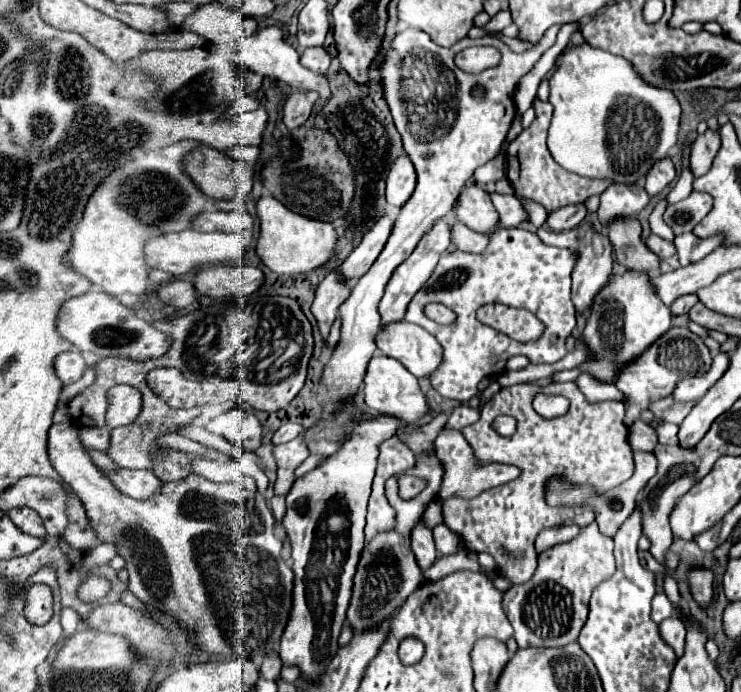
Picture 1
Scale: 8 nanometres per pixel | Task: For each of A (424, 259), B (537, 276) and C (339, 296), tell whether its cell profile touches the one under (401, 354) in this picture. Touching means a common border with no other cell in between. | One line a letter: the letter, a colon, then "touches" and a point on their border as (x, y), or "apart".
A: touches (392, 322)
B: touches (434, 338)
C: apart

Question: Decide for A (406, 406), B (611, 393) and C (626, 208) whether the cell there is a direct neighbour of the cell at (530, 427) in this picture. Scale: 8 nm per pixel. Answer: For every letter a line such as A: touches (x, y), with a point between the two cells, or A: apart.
A: apart
B: touches (597, 402)
C: apart

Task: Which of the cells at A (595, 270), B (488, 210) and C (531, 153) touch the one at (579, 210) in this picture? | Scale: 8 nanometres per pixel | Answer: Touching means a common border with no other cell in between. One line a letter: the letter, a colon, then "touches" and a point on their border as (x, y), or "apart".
A: touches (563, 230)
B: apart
C: touches (566, 206)

